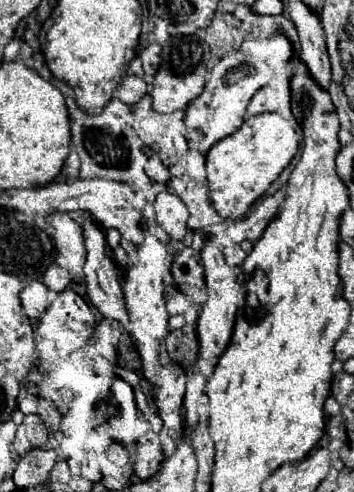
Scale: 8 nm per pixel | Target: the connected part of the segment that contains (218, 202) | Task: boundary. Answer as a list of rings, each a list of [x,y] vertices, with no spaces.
[[[279,113],[251,115],[233,133],[217,141],[207,153],[207,185],[213,207],[223,217],[239,217],[285,169],[299,149],[299,135]]]

